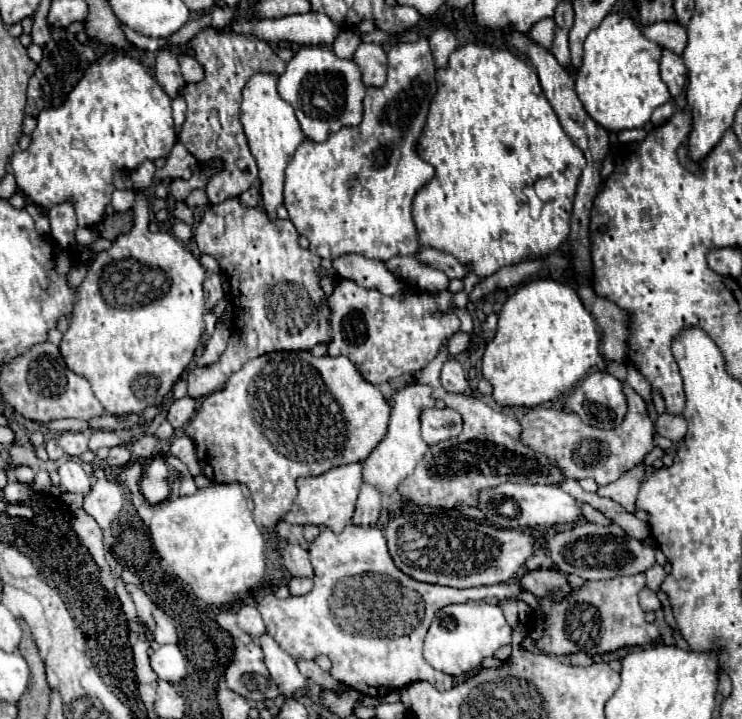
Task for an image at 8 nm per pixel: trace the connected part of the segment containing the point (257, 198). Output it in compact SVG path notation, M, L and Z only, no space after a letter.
M251 187L251 189L247 189L245 193L241 193L241 201L243 201L243 205L247 205L247 207L257 207L257 205L261 203L261 193L259 193L259 189L257 189L257 187Z

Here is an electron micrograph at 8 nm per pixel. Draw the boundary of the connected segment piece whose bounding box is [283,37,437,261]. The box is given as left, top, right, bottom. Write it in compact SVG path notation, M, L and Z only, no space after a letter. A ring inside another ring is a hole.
M419 37L417 41L411 41L411 43L395 43L389 51L389 71L387 71L387 81L383 87L369 87L367 89L367 95L365 95L365 113L363 113L363 121L355 127L343 127L341 131L337 133L331 133L325 141L321 143L315 143L311 139L305 139L297 153L293 155L293 159L289 161L287 169L285 169L285 209L289 213L289 219L293 221L295 229L299 235L307 237L309 239L309 249L315 251L319 257L323 259L337 259L337 257L343 257L343 255L349 255L349 253L357 253L357 255L363 255L367 259L381 259L381 261L387 261L395 255L411 255L419 249L419 237L417 237L417 229L415 229L415 223L411 219L411 201L415 197L415 193L427 183L433 179L435 175L435 169L425 163L419 155L417 155L417 139L425 127L425 119L427 119L427 111L429 111L429 101L433 99L433 93L437 91L437 85L435 85L435 59L433 59L433 53L431 53L431 47L429 47L429 41L425 37Z

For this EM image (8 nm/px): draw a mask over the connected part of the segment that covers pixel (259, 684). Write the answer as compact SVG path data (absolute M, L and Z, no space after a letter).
M255 641L235 649L233 659L225 671L225 683L231 691L255 703L281 697L277 683L269 679L271 677L263 661L263 651Z

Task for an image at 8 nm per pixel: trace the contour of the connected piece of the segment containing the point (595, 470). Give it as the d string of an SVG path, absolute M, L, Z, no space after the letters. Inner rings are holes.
M607 359L605 365L607 365L607 373L619 377L619 381L623 383L623 393L627 397L627 407L629 407L624 421L617 429L609 429L609 431L593 429L581 423L581 419L573 413L563 413L559 409L543 409L543 407L529 409L521 419L521 427L523 427L521 441L525 445L529 445L539 453L545 453L559 469L563 469L567 477L575 477L575 479L591 477L597 481L597 485L609 485L617 481L625 471L641 463L645 455L653 449L653 421L645 399L625 383L627 367L623 363L615 363Z

